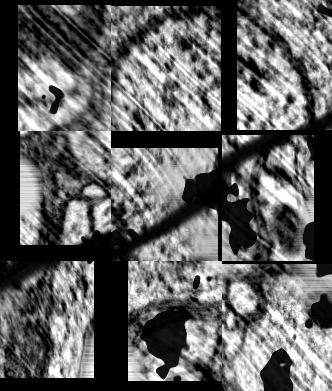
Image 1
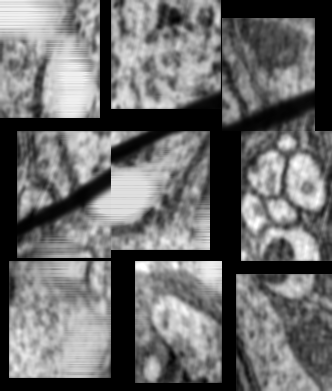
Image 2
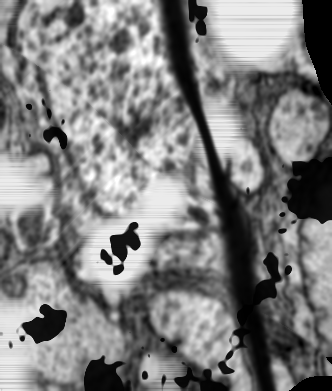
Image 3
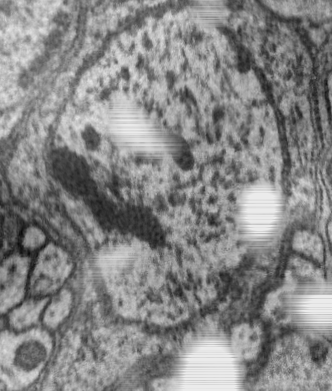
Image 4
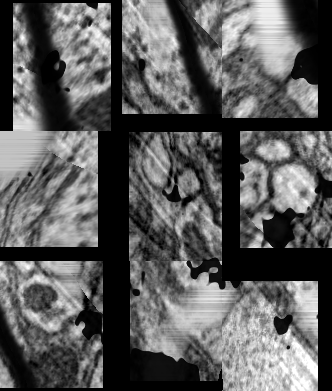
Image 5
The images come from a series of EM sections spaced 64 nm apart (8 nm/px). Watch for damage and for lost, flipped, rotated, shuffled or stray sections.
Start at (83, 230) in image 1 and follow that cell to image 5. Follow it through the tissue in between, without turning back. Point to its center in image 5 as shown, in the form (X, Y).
(296, 189)

